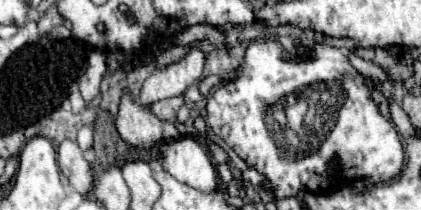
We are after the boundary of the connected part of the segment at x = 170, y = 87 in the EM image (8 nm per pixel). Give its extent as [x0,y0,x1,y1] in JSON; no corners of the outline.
[140,48,206,104]

